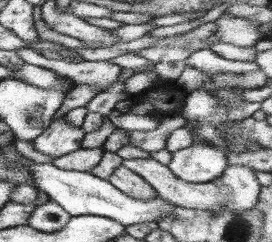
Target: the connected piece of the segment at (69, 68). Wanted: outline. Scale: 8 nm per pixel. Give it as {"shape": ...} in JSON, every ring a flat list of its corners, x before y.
{"shape":[[30,47,16,49,18,57,25,63,48,69,67,77,74,85,90,85,106,91,121,74,122,68,111,61,83,61,82,63,68,63,64,60,50,60]]}

